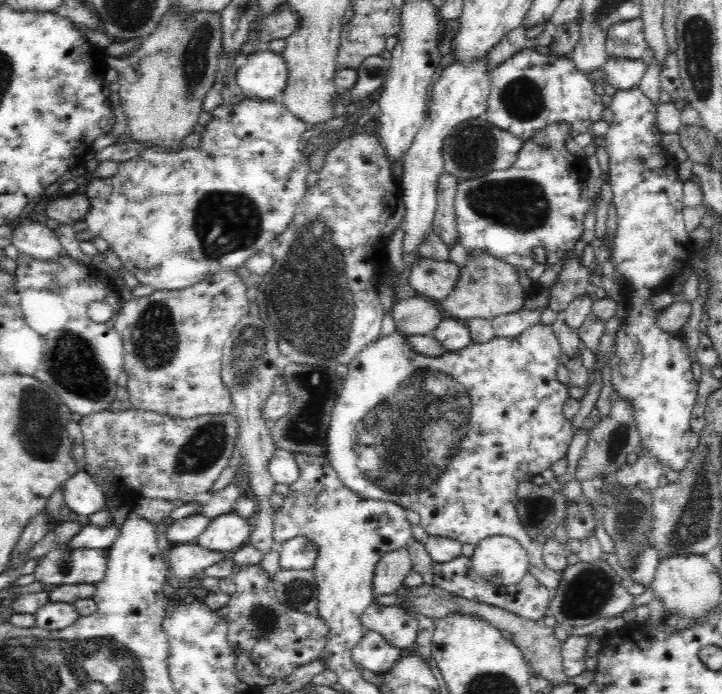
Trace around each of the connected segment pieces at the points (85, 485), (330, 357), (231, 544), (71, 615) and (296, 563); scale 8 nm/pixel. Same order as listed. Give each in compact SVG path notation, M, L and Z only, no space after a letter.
M78 469L60 486L66 507L71 514L90 516L105 508L105 494L84 469Z
M361 133L342 140L340 144L328 151L323 166L318 172L319 179L317 183L305 190L305 195L297 205L297 211L294 213L294 218L288 228L280 237L272 240L268 245L267 249L272 255L273 263L271 269L266 274L260 276L262 281L257 284L258 296L255 297L255 302L258 308L260 308L258 315L266 323L266 332L262 333L274 334L276 348L280 352L280 359L282 361L309 365L328 365L334 369L340 366L340 364L348 366L365 345L369 345L380 336L385 310L378 299L378 291L386 277L389 265L387 251L388 236L384 233L384 228L386 228L388 220L394 216L396 208L398 208L398 202L402 197L401 180L398 177L394 177L390 164L391 162L386 157L386 151L378 137Z
M234 512L210 519L210 524L197 537L195 544L215 552L234 552L246 544L251 534L250 521Z
M50 601L34 612L34 626L47 632L64 629L74 624L78 618L76 610L69 602Z
M296 536L281 544L279 566L281 570L311 570L317 556L312 540Z

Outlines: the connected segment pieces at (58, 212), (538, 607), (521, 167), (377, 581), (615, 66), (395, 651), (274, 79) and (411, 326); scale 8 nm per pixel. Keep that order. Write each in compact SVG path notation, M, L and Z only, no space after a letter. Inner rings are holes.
M83 194L53 199L45 204L37 216L41 219L56 220L60 224L72 224L85 217L88 212L88 199Z
M460 556L448 563L434 563L433 572L433 584L450 594L465 598L469 601L486 603L493 607L502 607L525 620L538 622L542 621L544 616L546 616L544 607L550 602L549 588L540 583L540 581L530 573L518 582L518 584L499 587L478 576L478 573L474 571L471 558L467 558L466 556Z
M565 123L552 124L552 126L544 128L544 130L539 132L538 135L535 135L530 142L525 142L523 144L522 148L520 148L520 152L518 152L517 159L514 160L514 162L508 168L488 172L488 174L485 174L480 178L460 181L457 184L457 189L455 192L454 216L457 234L458 238L460 239L460 243L462 243L464 248L466 248L466 252L470 252L474 249L482 249L482 251L486 251L490 253L490 255L498 257L500 260L512 263L512 265L518 269L519 282L521 283L521 286L526 289L526 296L534 295L542 290L539 283L540 274L542 274L542 272L545 270L548 270L550 266L558 264L558 262L561 261L561 258L565 255L566 250L574 249L576 240L578 240L579 236L582 235L582 221L584 220L586 209L588 208L588 189L586 187L588 170L585 157L574 155L565 148L566 133L567 124ZM535 246L542 246L542 248L546 250L546 262L544 262L544 264L536 263L534 259L532 259L532 249Z
M407 547L388 552L376 566L373 578L373 592L392 594L411 571L412 562Z
M612 56L606 57L603 69L608 83L616 90L637 88L638 83L647 70L642 59Z
M368 631L362 640L352 648L351 657L356 665L366 668L370 672L382 674L390 670L402 651L406 652L406 649L394 648L389 645L386 637Z
M264 47L247 55L246 64L238 68L234 82L248 99L277 100L281 98L287 80L283 56Z
M409 297L393 304L396 329L408 336L432 335L443 319L440 307L434 301L421 297Z

